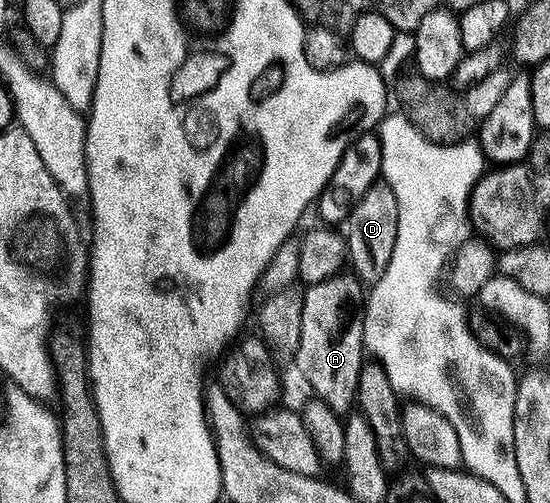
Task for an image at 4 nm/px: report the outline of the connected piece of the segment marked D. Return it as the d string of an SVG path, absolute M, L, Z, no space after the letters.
M382 179L371 185L363 197L352 206L351 213L345 220L345 238L349 265L359 281L374 283L381 279L390 255L393 254L393 245L397 238L397 217L397 198Z

